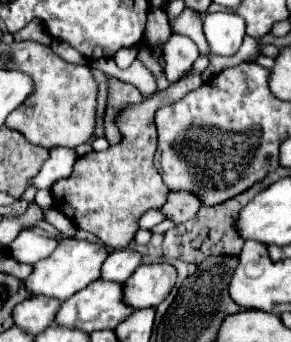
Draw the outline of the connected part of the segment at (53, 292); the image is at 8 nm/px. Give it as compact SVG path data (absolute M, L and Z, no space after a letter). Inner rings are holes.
M63 238L59 242L59 246L53 250L53 254L49 254L47 258L33 264L33 272L25 280L25 288L31 296L43 294L43 296L51 296L51 298L57 298L63 302L99 278L101 264L107 256L109 256L107 248L101 248L87 240Z

